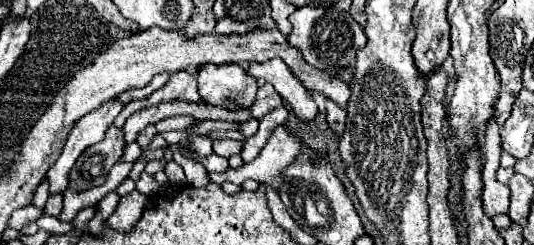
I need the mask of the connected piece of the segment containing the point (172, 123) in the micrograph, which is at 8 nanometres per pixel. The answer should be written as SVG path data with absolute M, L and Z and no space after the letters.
M172 116L172 118L166 118L164 122L158 122L156 124L156 130L162 134L162 132L168 132L168 130L188 130L196 120L190 118L190 116Z

